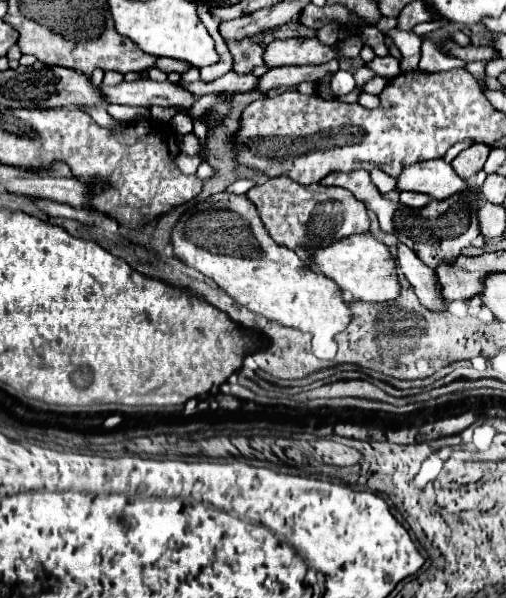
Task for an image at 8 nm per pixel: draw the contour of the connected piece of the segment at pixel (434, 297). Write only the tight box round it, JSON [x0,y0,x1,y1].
[397,244,447,312]

